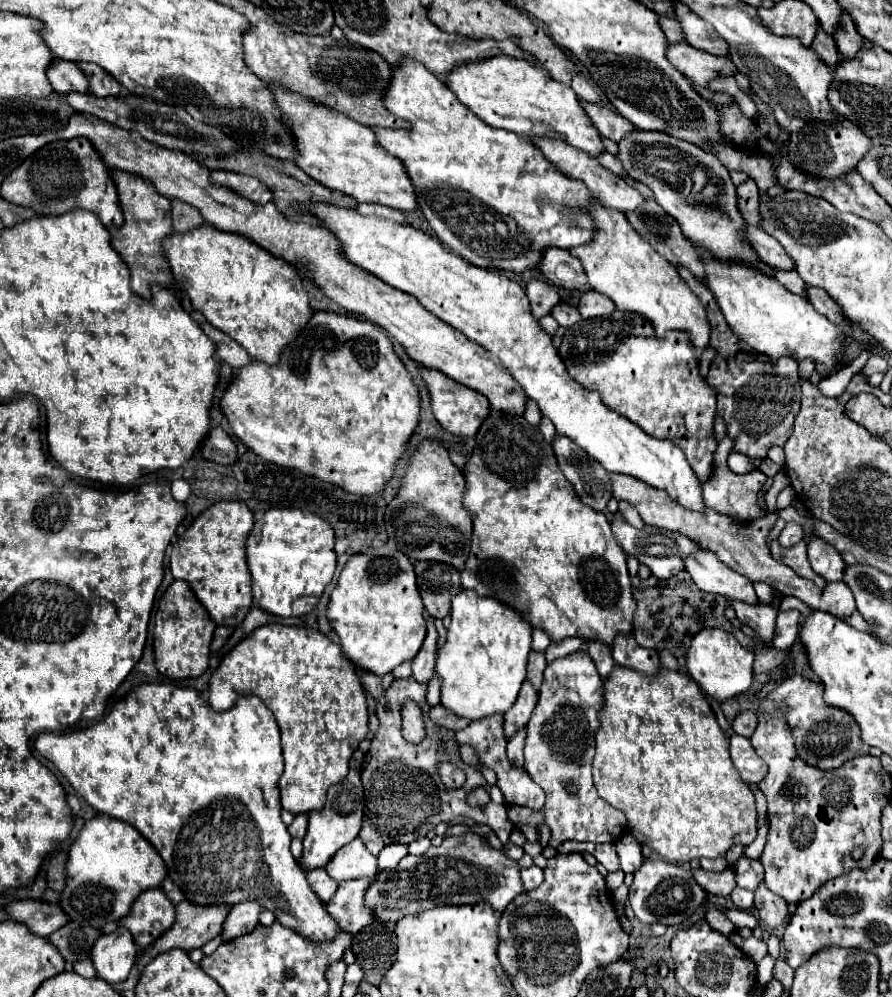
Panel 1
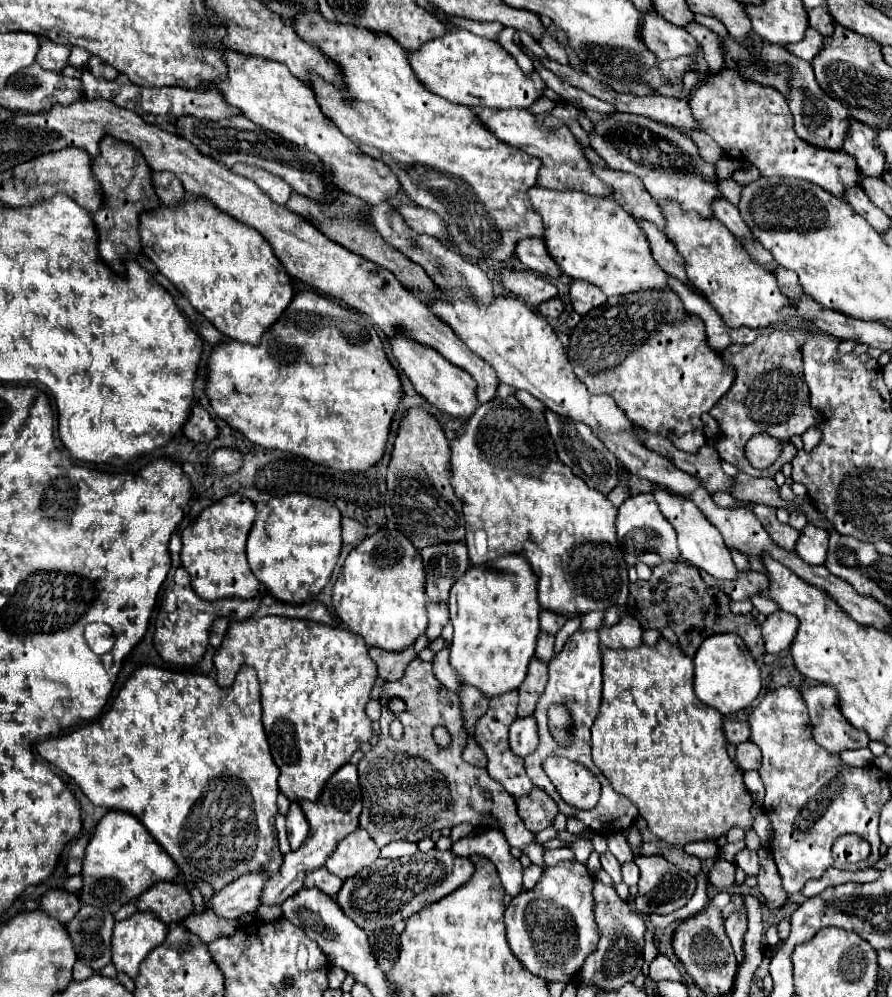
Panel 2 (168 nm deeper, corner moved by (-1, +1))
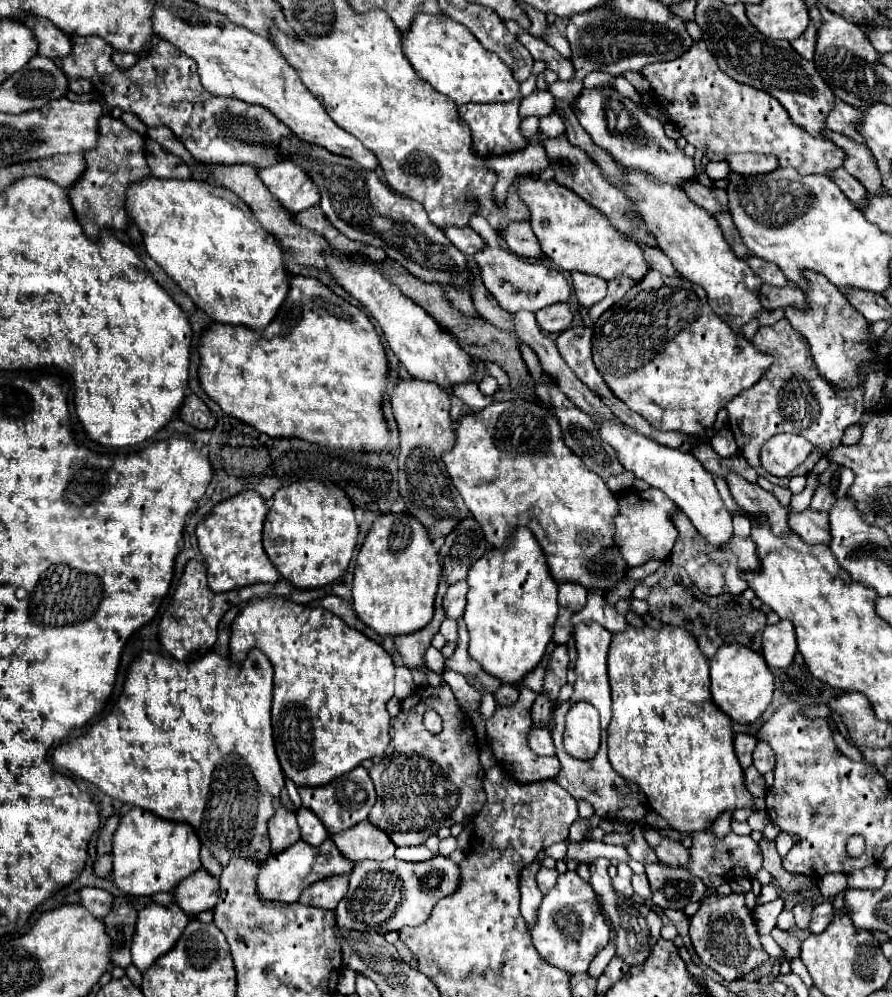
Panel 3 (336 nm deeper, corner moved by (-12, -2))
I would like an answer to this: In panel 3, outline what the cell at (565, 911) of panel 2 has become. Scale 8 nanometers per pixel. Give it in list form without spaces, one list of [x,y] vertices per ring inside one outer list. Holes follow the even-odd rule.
[[[566,871],[558,877],[558,885],[542,899],[540,917],[532,931],[532,941],[538,953],[568,973],[588,971],[588,965],[596,957],[596,953],[606,947],[610,929],[600,915],[600,909],[594,899],[594,889],[590,883],[582,881],[576,871]]]

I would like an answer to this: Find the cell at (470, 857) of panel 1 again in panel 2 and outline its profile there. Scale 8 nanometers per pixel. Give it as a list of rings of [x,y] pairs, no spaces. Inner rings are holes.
[[[431,848],[427,854],[417,852],[415,856],[411,856],[409,862],[399,858],[397,860],[379,858],[373,862],[371,868],[343,882],[343,888],[337,894],[337,902],[341,910],[357,926],[369,932],[369,926],[377,926],[377,928],[393,926],[395,922],[407,920],[411,914],[417,914],[421,908],[429,906],[431,902],[449,896],[465,882],[469,882],[473,872],[475,872],[475,864],[465,856],[455,856],[451,850],[441,852],[437,848]],[[387,906],[395,906],[395,910],[389,912]]]

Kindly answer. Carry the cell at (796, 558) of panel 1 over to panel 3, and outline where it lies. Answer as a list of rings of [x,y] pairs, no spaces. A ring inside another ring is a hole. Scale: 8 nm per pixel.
[[[730,473],[726,477],[728,489],[734,497],[734,501],[738,503],[738,507],[742,507],[748,515],[764,515],[770,521],[770,527],[776,535],[782,535],[784,531],[788,531],[788,509],[784,505],[780,505],[780,501],[764,491],[758,483],[750,483],[744,477],[740,477],[738,473]]]

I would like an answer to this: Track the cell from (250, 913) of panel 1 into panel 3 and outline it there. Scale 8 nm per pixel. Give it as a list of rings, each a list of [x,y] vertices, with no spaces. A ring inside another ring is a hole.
[[[356,767],[354,771],[322,785],[322,787],[298,787],[298,793],[300,793],[302,805],[308,807],[310,811],[314,811],[324,821],[324,825],[330,833],[344,831],[344,829],[352,827],[354,823],[364,821],[376,803],[376,791],[374,791],[372,779],[364,767]]]

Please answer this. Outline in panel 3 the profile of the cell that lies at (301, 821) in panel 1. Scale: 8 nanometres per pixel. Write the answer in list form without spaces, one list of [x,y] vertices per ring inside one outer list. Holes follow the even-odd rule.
[[[300,807],[298,811],[298,825],[302,829],[302,839],[310,845],[320,845],[328,837],[324,823],[306,807]]]

